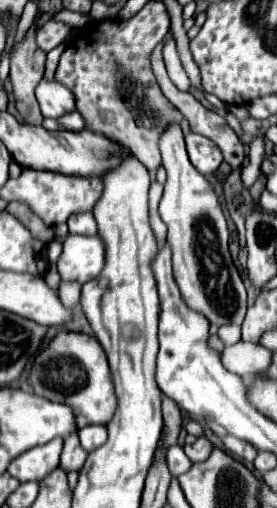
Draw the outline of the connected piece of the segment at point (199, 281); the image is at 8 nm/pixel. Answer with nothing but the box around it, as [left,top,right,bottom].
[159,125,247,323]

